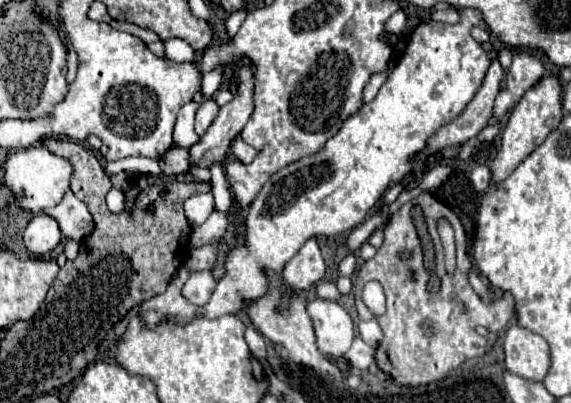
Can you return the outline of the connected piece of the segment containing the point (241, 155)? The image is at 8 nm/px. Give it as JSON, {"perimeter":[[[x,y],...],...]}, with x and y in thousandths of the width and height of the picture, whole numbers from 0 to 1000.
{"perimeter":[[[412,340],[412,355],[408,355],[408,365],[405,365],[405,380],[419,395],[419,400],[426,400],[429,409],[436,409],[440,400],[447,400],[447,380],[454,380],[447,365],[440,365],[440,360],[433,360],[422,340]]]}

